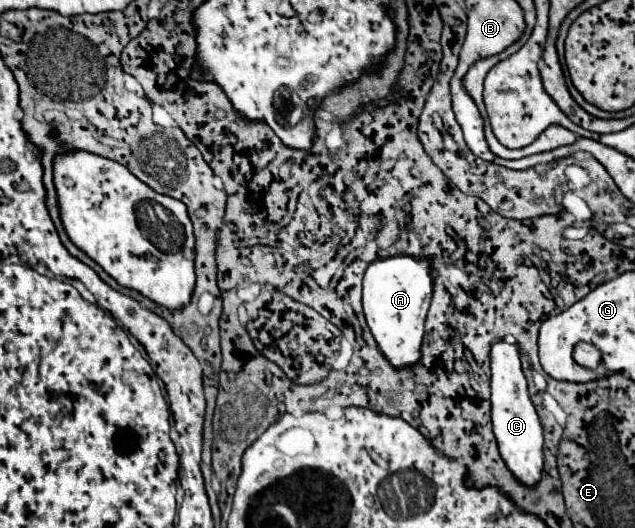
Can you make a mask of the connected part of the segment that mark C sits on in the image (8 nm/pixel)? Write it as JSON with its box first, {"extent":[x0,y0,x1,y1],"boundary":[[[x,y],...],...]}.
{"extent":[491,341,543,487],"boundary":[[[497,341],[491,347],[491,413],[493,433],[507,469],[525,487],[535,487],[543,471],[543,425],[527,391],[519,349],[507,341]]]}

